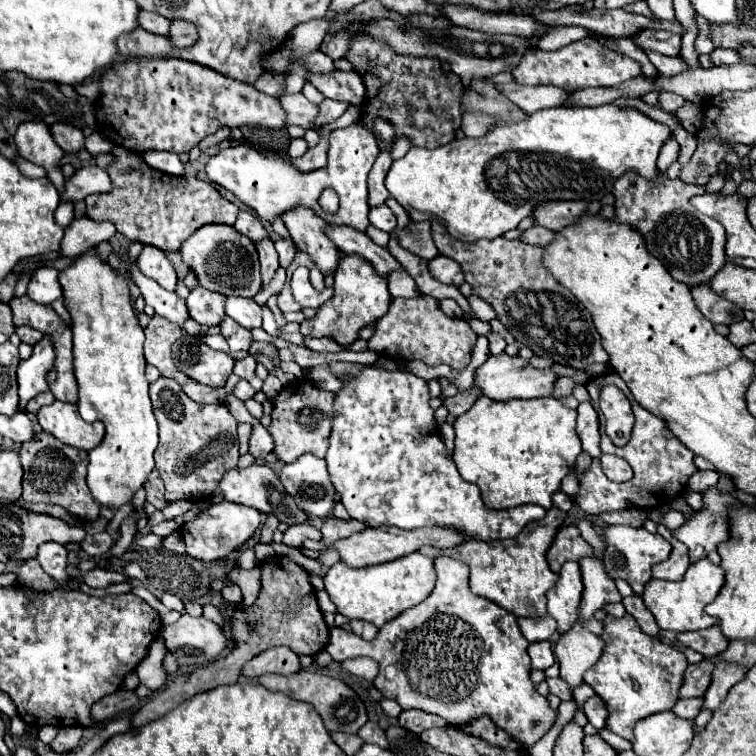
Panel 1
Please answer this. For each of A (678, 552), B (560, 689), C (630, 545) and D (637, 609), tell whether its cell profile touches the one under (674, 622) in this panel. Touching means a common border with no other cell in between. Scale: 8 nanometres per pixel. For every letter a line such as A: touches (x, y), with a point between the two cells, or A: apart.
A: touches (676, 580)
B: apart
C: touches (644, 587)
D: touches (651, 612)

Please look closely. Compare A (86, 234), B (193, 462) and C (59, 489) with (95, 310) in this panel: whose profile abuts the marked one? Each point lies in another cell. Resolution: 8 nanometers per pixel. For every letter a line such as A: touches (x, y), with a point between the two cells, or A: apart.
A: touches (85, 251)
B: touches (157, 425)
C: touches (87, 485)

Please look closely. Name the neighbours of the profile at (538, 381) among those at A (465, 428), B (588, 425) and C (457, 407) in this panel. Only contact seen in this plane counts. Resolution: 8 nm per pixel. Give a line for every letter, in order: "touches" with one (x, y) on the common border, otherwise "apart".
A: touches (514, 399)
B: apart
C: touches (478, 388)

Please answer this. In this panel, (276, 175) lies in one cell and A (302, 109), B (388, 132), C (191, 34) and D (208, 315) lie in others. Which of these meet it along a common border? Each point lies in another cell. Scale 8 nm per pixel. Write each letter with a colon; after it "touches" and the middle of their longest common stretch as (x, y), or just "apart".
A: apart
B: touches (376, 136)
C: apart
D: apart

